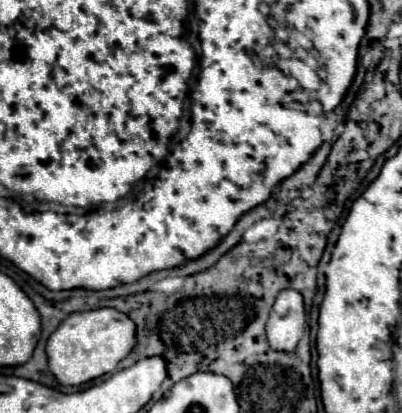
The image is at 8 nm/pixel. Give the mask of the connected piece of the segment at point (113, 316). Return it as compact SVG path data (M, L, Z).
M115 308L75 312L67 316L47 340L49 370L61 386L79 386L113 372L135 346L135 324Z

